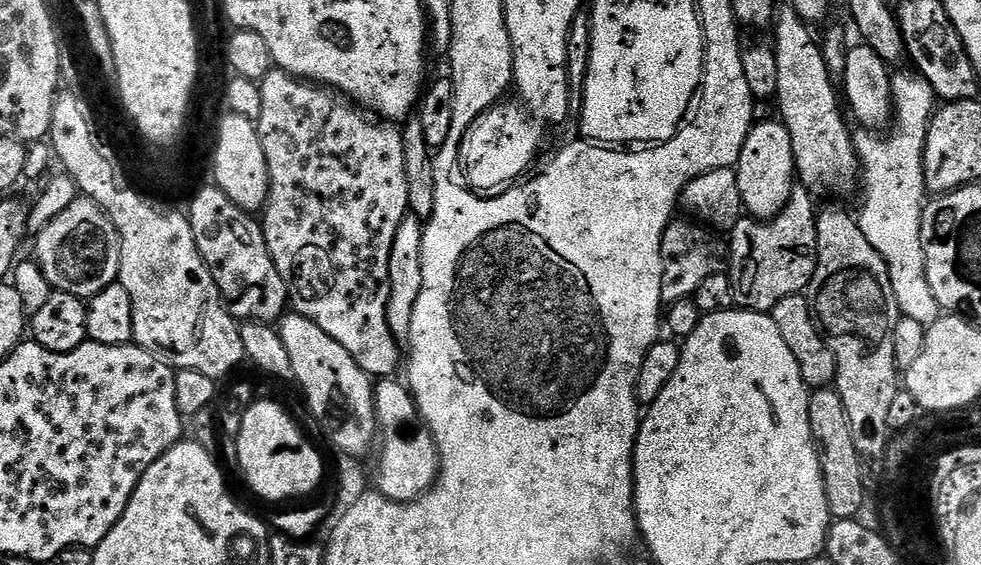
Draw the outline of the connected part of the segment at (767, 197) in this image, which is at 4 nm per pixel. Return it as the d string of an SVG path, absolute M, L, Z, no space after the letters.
M776 118L753 123L734 171L738 178L738 190L742 194L744 212L758 220L774 219L786 206L797 179L794 146L786 126Z

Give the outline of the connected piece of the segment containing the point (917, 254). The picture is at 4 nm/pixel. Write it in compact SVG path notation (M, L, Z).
M909 72L892 76L894 123L890 131L887 134L876 130L855 133L856 154L862 169L862 188L864 184L864 201L860 204L858 219L862 234L866 234L866 242L870 242L870 246L874 246L874 250L878 250L886 262L890 286L894 286L894 298L901 316L914 318L914 322L927 326L942 315L938 298L934 298L926 278L926 258L920 241L920 223L926 203L924 147L928 123L932 121L938 97L923 76Z

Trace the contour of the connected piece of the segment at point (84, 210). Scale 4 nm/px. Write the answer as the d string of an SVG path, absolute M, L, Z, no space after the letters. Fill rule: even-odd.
M78 198L70 207L62 210L62 214L58 214L58 218L50 222L50 226L35 233L34 240L36 240L34 259L55 291L91 298L106 290L106 286L117 283L120 275L120 235L112 219L92 200Z

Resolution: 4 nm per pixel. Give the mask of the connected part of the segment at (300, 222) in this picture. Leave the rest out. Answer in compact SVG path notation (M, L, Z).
M273 67L272 71L267 72L258 83L262 94L262 114L254 123L262 142L262 154L266 154L266 166L268 167L268 202L262 209L262 227L266 246L270 250L270 258L278 274L282 274L282 282L286 282L289 297L296 299L297 296L300 299L295 308L299 315L310 318L310 322L326 330L326 334L330 334L330 338L334 338L338 346L343 346L350 354L350 358L354 358L354 362L358 362L360 369L368 376L373 378L395 377L399 368L401 371L402 356L400 360L401 345L388 325L390 250L394 246L394 234L398 234L398 226L402 218L409 215L408 195L406 194L406 161L402 159L401 129L395 123L377 116L374 112L367 111L360 106L353 106L347 99L338 98L333 89L301 80L299 76L292 76L278 67Z

